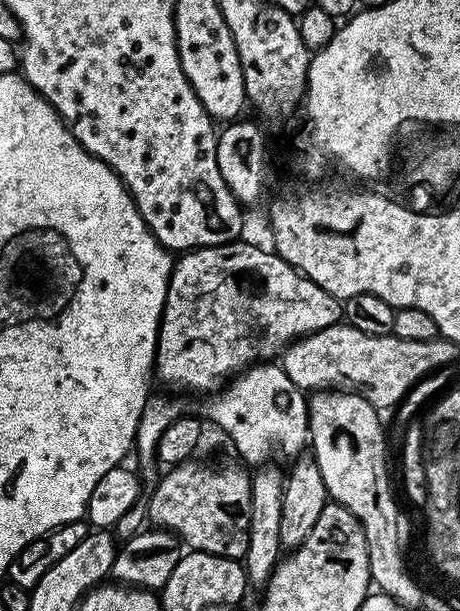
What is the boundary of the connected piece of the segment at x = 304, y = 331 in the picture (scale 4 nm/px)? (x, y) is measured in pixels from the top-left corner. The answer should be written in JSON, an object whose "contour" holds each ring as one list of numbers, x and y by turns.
{"contour":[[236,240,234,242,226,242,220,246,201,246,193,250,186,251,182,255,183,258,174,263,171,268,171,279,169,280,169,288,165,296,165,304,163,305,163,315,159,321,159,343,155,349,155,369,154,373,167,386,172,386,172,391,183,392,179,390,196,390,197,393,203,394,206,390,210,392,218,392,227,385,228,381,240,374,244,370,248,370,250,366,266,363,268,360,275,360,282,355,284,349,291,345,292,342,307,337,308,334,315,334,319,330,324,330,327,326,334,326,343,318,343,302,338,298,329,296,329,292,325,292,325,288,321,288,317,284,313,284,313,280,309,280,295,270,285,260,281,260,281,256,272,252,270,249,262,250,259,246,254,246,251,242,243,242,244,240]]}

